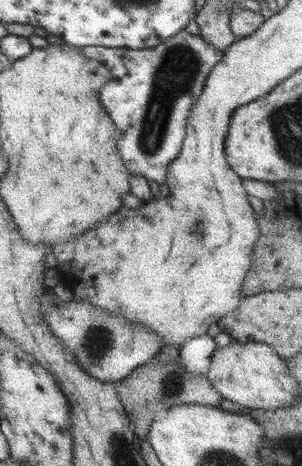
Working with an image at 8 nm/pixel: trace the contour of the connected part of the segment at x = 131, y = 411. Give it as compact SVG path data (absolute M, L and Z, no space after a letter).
M179 356L173 357L173 361L169 363L150 360L147 364L137 367L125 379L120 379L115 387L134 434L145 439L147 432L150 432L151 423L164 417L171 407L183 404L220 407L223 398L206 374L193 374L183 370Z

